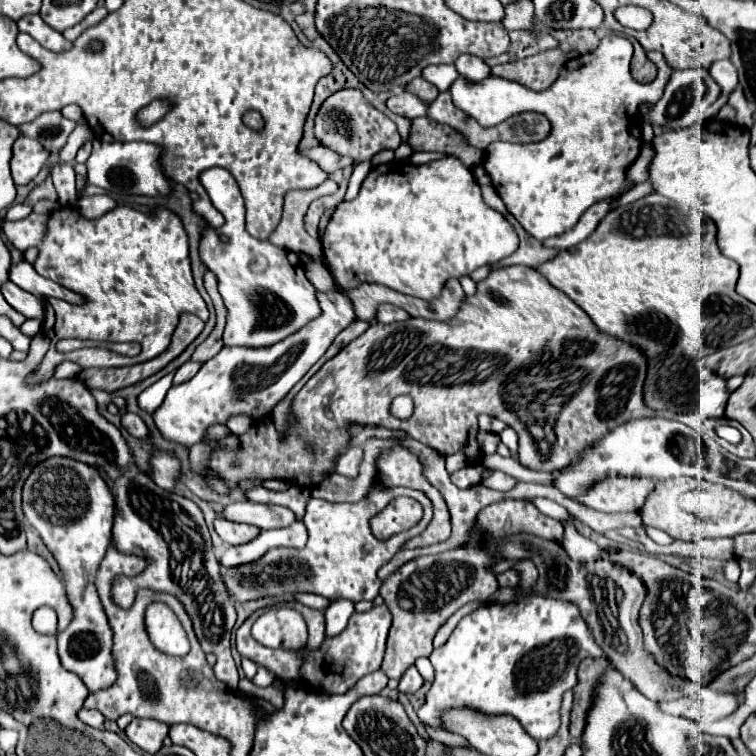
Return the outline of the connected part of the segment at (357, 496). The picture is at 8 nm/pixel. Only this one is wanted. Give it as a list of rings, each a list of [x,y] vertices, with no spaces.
[[[370,439],[364,448],[363,460],[360,464],[358,477],[350,479],[338,473],[332,473],[326,477],[318,487],[312,489],[312,497],[324,499],[332,503],[355,503],[360,501],[372,487],[376,479],[376,469],[374,461],[380,455],[382,449],[388,449],[392,445],[398,445],[400,441],[380,441],[380,439]]]

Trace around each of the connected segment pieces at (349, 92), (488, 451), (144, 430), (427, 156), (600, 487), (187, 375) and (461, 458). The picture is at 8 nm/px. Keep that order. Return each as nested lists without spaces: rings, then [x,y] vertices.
[[[342,89],[330,99],[326,99],[316,117],[316,137],[324,147],[352,157],[354,163],[370,161],[382,149],[396,149],[400,145],[400,135],[396,125],[378,109],[374,109],[358,89]]]
[[[478,431],[478,443],[480,443],[484,455],[492,455],[492,453],[496,453],[496,445],[500,443],[500,439],[498,439],[498,435],[494,435],[494,433]]]
[[[136,413],[122,415],[122,427],[136,439],[148,439],[148,435],[150,435],[146,423]]]
[[[418,151],[418,153],[412,153],[410,163],[414,163],[414,165],[422,165],[422,163],[436,161],[436,159],[442,159],[442,157],[448,157],[448,155],[444,153],[422,153],[422,151]]]
[[[606,477],[594,483],[586,493],[572,499],[588,509],[602,513],[638,513],[658,483],[658,479],[648,477]]]
[[[194,361],[184,363],[184,365],[176,371],[176,375],[174,375],[174,385],[180,385],[180,383],[192,379],[192,375],[194,375],[198,369],[200,369],[200,363],[194,363]]]
[[[454,453],[454,455],[446,457],[446,469],[448,469],[448,473],[462,469],[466,463],[468,463],[468,459],[466,459],[464,453]]]

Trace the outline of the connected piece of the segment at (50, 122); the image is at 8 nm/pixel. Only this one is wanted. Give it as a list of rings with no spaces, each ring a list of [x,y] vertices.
[[[46,111],[40,117],[36,117],[34,121],[20,125],[18,129],[22,135],[38,139],[52,153],[48,159],[48,165],[52,167],[58,163],[58,151],[60,151],[60,147],[64,147],[64,143],[74,127],[76,127],[76,123],[62,117],[60,111]]]

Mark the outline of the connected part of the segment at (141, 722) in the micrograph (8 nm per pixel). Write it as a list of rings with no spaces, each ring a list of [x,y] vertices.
[[[132,719],[124,729],[126,737],[146,753],[156,753],[162,747],[162,739],[168,735],[168,725],[156,719]]]

